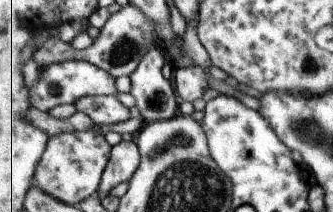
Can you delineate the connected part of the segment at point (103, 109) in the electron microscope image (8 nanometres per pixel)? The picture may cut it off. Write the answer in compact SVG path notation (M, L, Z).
M116 95L85 96L77 101L77 111L89 115L100 127L127 121L131 117L131 110Z

